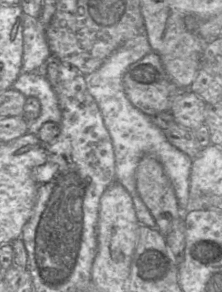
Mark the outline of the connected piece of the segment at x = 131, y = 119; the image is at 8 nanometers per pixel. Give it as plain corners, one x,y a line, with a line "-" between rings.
144,23
144,32
136,36
135,38
128,40
122,46
120,46
117,50
115,50
101,65
99,69
95,72
85,76
87,89
91,96
94,98
104,121
105,127
107,128
112,145
114,150
115,157
115,178
116,182
121,184
129,193
132,203
134,206
136,218
140,225
147,226
149,228
156,228
156,223
147,209
146,205
140,198
137,189
136,189
136,178
135,173
138,166
139,161
145,155
151,155
156,158
162,165
164,172
168,179
170,180
175,196
177,198
179,207
181,210
186,209
188,200
189,200
189,182
190,182
190,172
192,161
188,155
178,150
174,146
172,146
168,140
166,139
163,130
157,127
154,123
150,121
150,117
142,113
140,110
135,108
129,99
127,98
124,91
123,78
124,75
129,68
130,65
142,59
145,55
152,52
151,46
149,44
147,35
145,33
145,23

